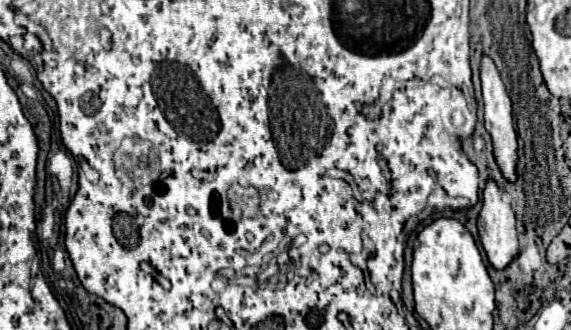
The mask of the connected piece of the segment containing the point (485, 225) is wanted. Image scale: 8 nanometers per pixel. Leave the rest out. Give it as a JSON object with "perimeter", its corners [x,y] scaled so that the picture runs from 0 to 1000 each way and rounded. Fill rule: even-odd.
{"perimeter":[[[856,539],[846,576],[846,630],[839,642],[839,721],[842,745],[867,812],[884,812],[905,770],[905,697],[902,642],[888,606],[881,606],[881,570]]]}

